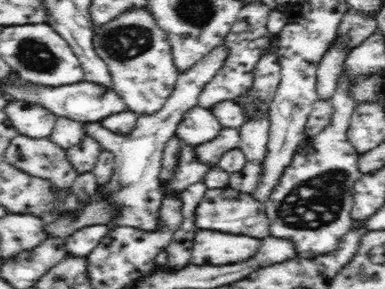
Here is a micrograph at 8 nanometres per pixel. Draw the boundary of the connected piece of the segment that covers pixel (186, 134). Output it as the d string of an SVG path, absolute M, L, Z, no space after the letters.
M196 106L184 113L182 121L175 129L175 136L179 137L183 144L197 146L214 139L222 128L222 124L214 117L210 108Z

